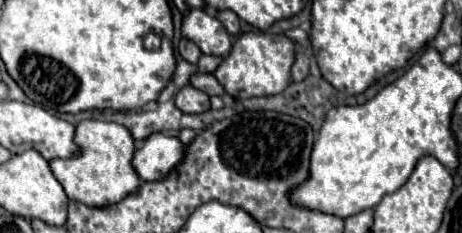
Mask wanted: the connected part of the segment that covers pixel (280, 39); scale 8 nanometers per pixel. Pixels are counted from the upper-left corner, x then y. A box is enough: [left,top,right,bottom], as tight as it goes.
[213,31,295,100]

